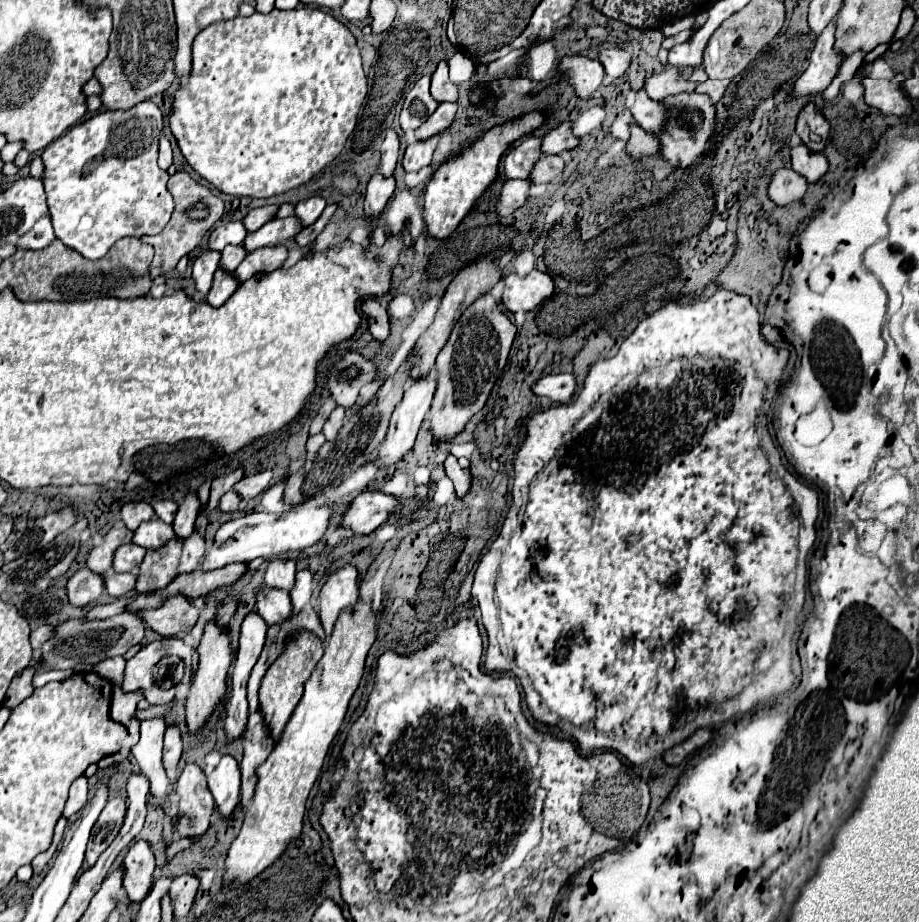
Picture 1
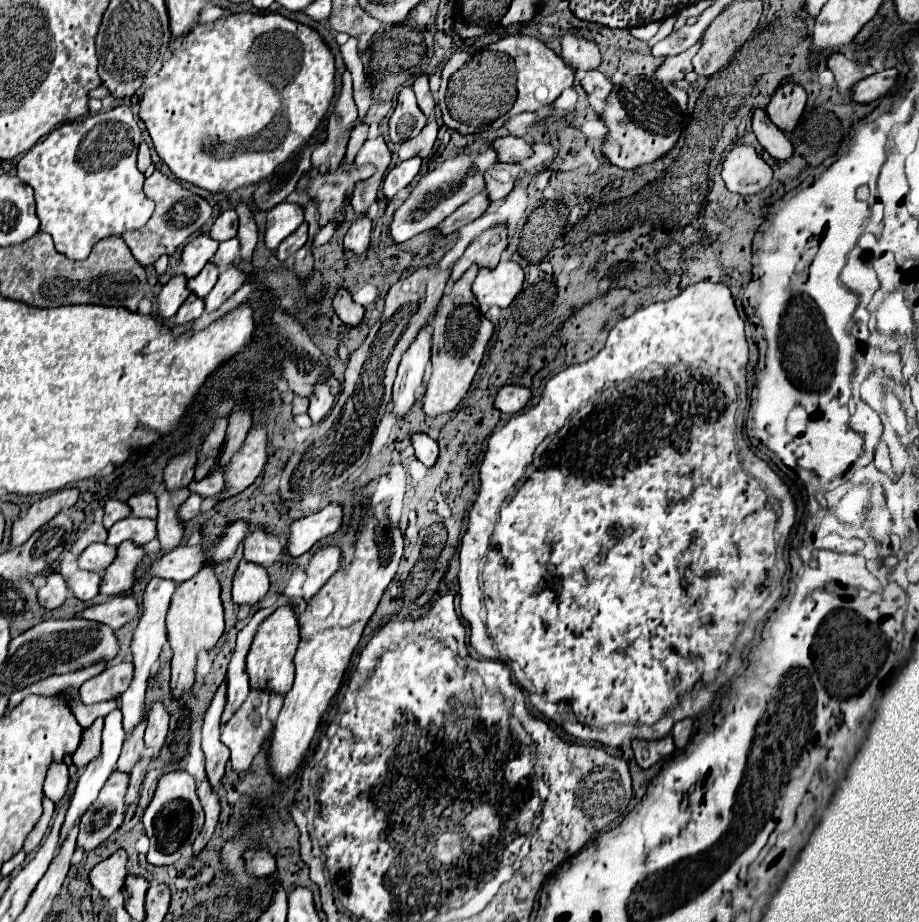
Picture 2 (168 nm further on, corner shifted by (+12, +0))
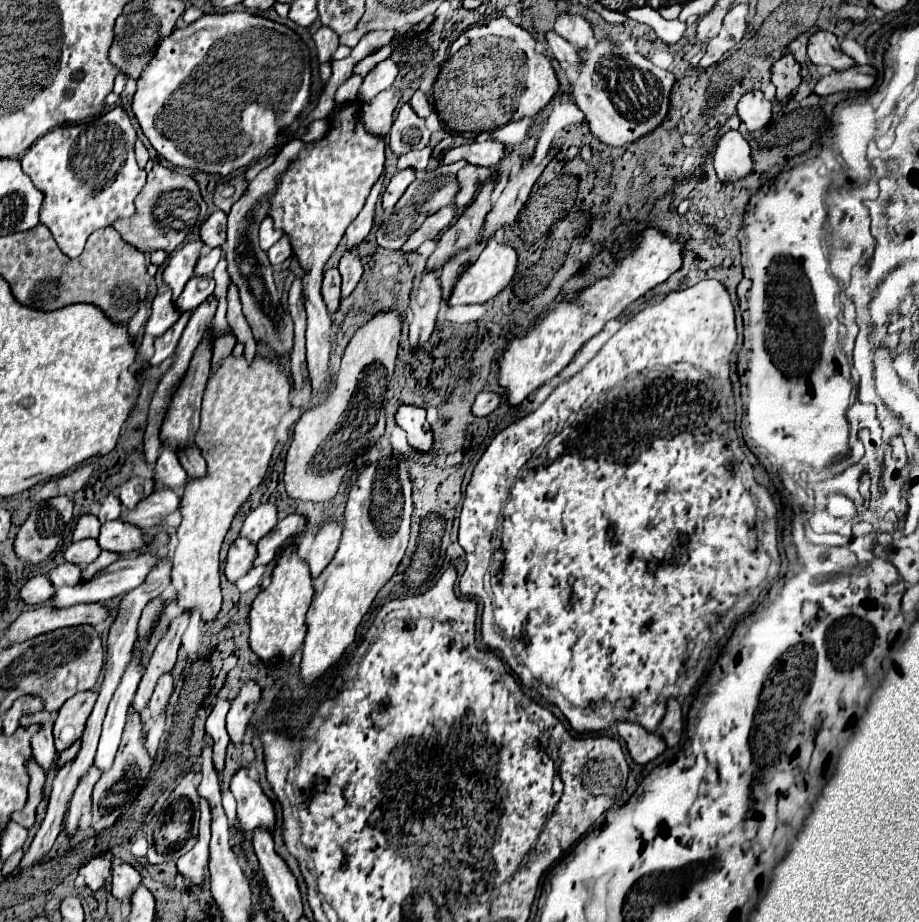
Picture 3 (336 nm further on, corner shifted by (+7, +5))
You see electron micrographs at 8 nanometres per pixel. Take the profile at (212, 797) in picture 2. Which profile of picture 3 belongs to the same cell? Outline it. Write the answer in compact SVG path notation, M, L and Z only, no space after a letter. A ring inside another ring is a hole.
M200 799L200 829L196 845L182 857L176 859L178 873L188 877L196 887L204 885L204 873L208 865L208 843L210 843L210 805L206 799Z

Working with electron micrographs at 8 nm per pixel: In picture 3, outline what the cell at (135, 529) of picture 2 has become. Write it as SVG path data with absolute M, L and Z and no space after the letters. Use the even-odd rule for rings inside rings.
M116 519L116 521L102 523L100 535L98 535L98 545L102 551L112 551L112 553L122 555L132 549L140 549L144 545L144 537L138 527L132 527L128 523L122 523L120 519Z

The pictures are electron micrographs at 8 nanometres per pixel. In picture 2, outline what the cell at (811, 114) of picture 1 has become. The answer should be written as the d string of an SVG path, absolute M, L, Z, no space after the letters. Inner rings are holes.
M785 80L785 84L781 84L781 88L773 94L767 106L767 116L783 132L795 132L805 114L805 106L807 106L805 90L793 84L791 80Z

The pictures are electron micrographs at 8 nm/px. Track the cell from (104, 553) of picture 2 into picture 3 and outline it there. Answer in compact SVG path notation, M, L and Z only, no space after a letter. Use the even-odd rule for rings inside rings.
M82 539L72 543L66 551L64 551L64 559L68 563L74 563L78 567L86 567L88 563L92 563L96 557L100 555L98 543L94 539Z

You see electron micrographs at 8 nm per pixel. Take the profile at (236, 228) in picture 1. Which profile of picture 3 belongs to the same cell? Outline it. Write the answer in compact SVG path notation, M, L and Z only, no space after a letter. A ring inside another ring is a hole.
M200 241L186 243L182 249L178 249L170 257L170 261L168 261L168 265L166 265L164 273L162 273L162 281L172 289L172 299L178 299L178 295L182 293L186 281L192 277L194 265L196 265L196 261L200 257L202 247L204 245Z

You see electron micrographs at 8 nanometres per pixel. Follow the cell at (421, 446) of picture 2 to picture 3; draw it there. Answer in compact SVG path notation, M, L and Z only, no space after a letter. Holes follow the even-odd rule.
M400 405L396 411L396 423L406 431L408 441L418 451L428 451L432 447L432 431L426 421L426 409L416 405Z

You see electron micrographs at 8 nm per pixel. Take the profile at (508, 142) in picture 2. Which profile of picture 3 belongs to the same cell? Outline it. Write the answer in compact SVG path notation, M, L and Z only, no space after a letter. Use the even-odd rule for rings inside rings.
M482 141L482 143L466 143L460 147L450 147L444 155L440 165L450 165L456 161L466 161L478 167L494 167L504 157L504 145L498 141Z

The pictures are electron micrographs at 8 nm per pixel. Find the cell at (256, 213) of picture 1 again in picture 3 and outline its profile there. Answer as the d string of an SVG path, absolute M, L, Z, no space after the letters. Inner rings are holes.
M214 211L200 227L200 241L208 247L220 247L226 241L226 215Z

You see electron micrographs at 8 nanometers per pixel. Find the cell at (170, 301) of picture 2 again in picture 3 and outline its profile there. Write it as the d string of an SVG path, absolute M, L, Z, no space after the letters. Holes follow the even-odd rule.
M170 291L156 295L152 301L152 313L144 327L144 335L152 335L152 337L164 335L170 329L170 325L176 323L178 317L180 317L180 313L176 311L174 303L170 301Z

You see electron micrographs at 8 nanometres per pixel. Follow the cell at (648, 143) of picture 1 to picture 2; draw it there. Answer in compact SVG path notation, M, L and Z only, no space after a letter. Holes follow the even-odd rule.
M613 74L615 88L605 104L603 118L609 128L609 136L603 144L603 154L619 168L639 168L665 158L681 138L683 128L691 116L687 112L687 92L671 84L661 84L653 76L637 74Z

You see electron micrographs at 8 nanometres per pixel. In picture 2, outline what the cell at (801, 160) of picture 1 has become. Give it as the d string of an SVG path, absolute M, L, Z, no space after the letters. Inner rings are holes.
M755 110L755 116L753 116L753 132L759 140L759 144L777 160L789 160L795 152L791 140L785 136L783 130L779 130L771 120L769 116L765 114L765 110Z

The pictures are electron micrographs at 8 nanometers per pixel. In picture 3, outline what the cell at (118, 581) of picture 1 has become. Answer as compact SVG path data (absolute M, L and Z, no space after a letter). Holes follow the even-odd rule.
M60 563L48 573L48 579L50 579L50 583L54 583L54 587L78 585L80 583L80 567L72 565L72 563Z

